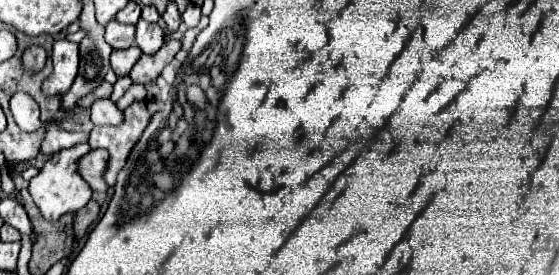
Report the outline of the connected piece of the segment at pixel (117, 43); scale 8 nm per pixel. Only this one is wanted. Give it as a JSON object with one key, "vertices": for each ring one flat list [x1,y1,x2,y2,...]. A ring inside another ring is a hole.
{"vertices":[[112,19,106,25,104,39,112,49,128,49,134,45,134,25,122,25,116,19]]}

